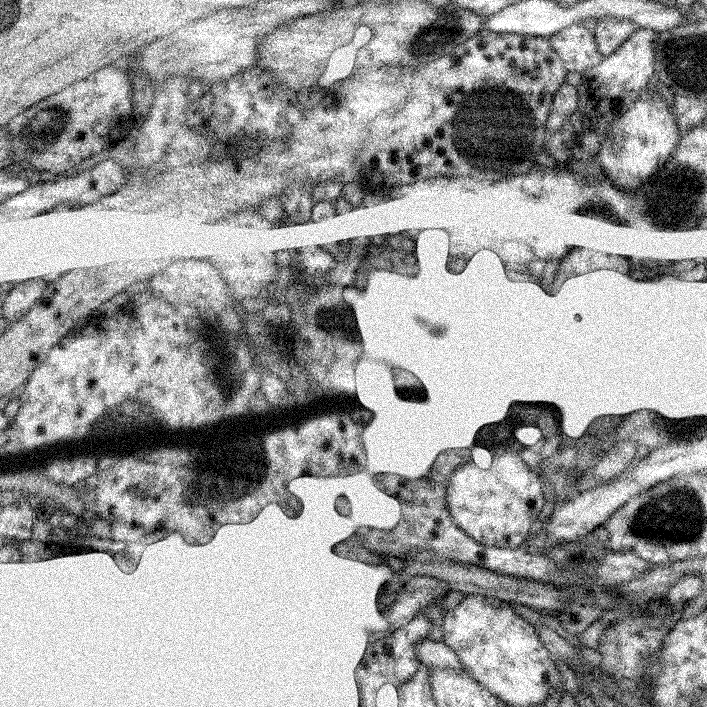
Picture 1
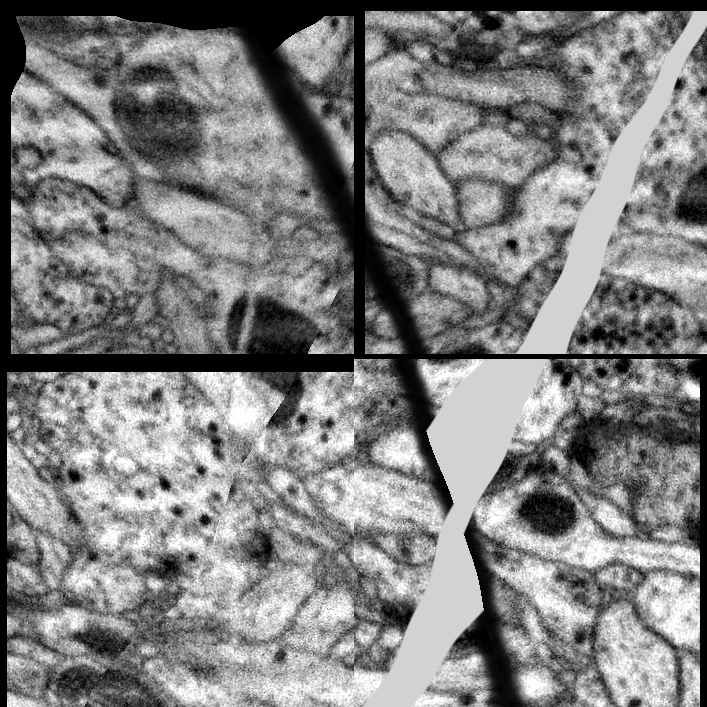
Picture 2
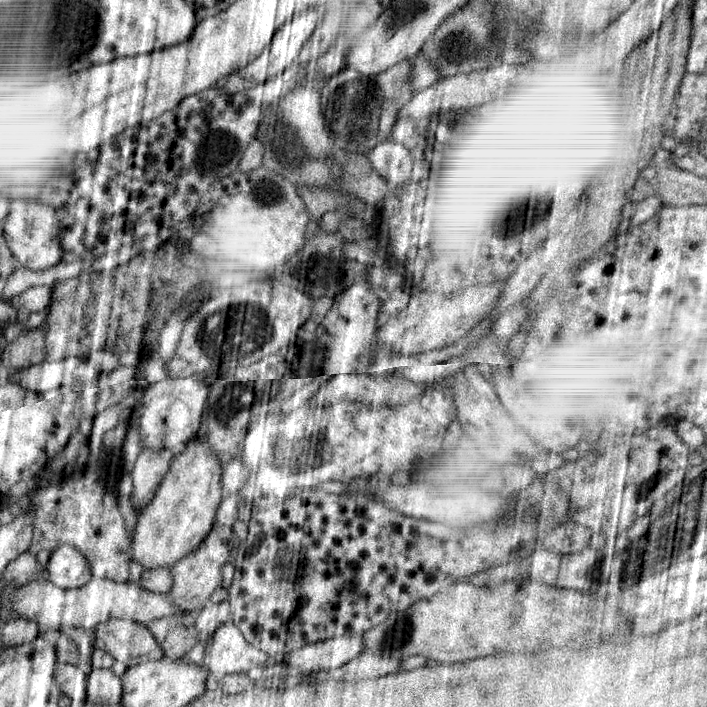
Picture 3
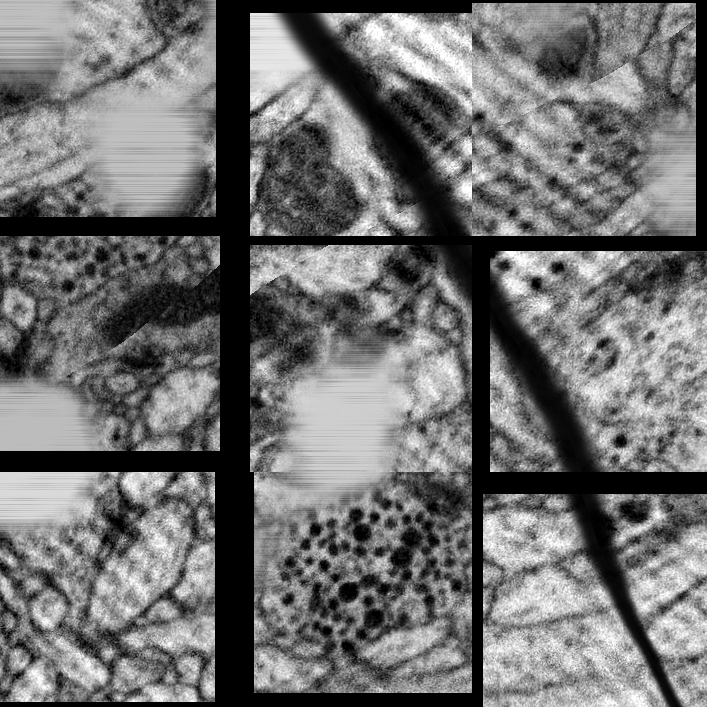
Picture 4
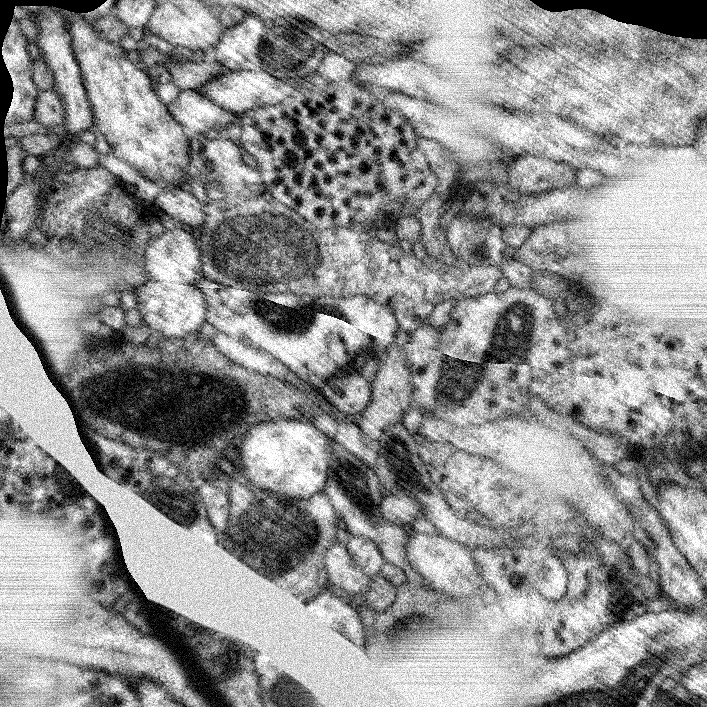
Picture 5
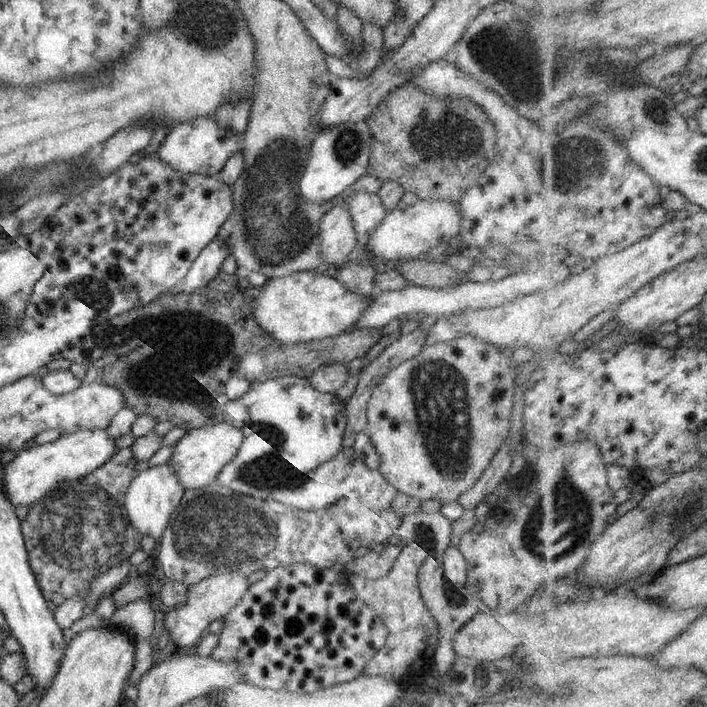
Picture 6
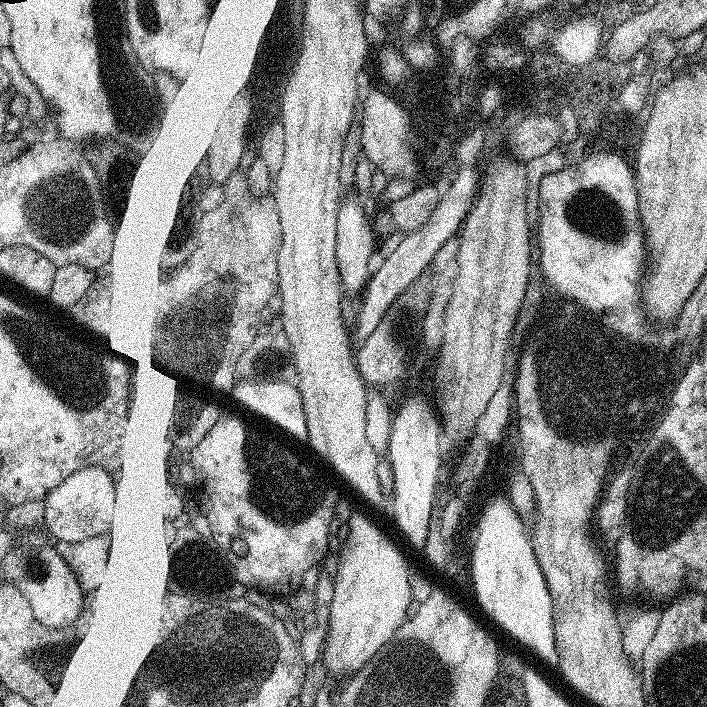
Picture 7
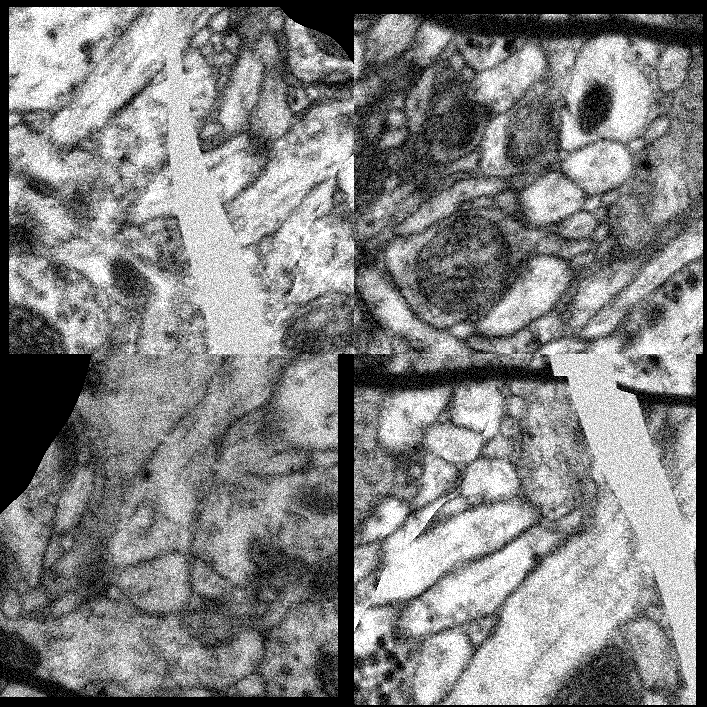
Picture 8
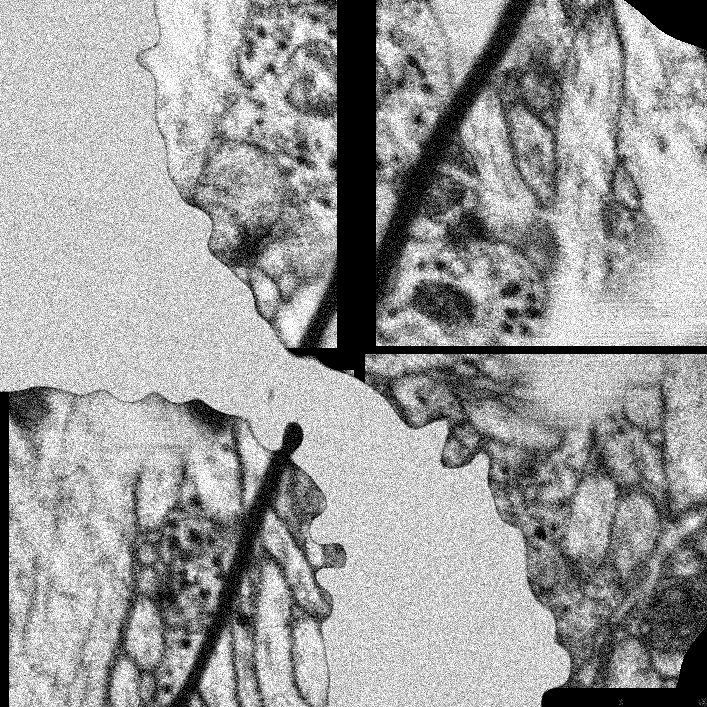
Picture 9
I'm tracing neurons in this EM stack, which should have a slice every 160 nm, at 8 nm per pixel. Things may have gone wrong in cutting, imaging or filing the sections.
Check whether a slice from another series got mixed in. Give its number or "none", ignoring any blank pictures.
7

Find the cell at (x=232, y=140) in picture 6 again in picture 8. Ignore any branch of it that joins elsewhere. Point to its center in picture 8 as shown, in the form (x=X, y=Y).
(x=442, y=658)

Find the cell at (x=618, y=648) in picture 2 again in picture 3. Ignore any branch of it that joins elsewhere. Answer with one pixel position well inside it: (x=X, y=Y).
(x=182, y=512)

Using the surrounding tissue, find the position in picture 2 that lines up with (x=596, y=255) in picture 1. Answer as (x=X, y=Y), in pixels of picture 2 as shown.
(x=640, y=673)

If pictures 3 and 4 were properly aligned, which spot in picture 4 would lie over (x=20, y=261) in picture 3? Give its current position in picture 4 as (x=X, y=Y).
(x=1, y=296)

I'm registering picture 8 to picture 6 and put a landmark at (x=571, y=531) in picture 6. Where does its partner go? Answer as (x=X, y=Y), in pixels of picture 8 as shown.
(x=306, y=484)

